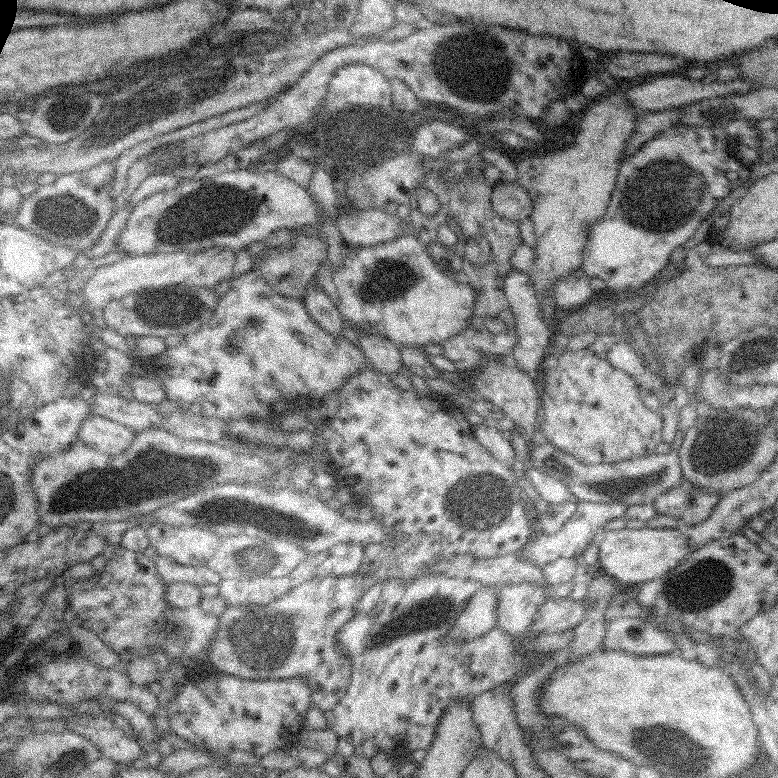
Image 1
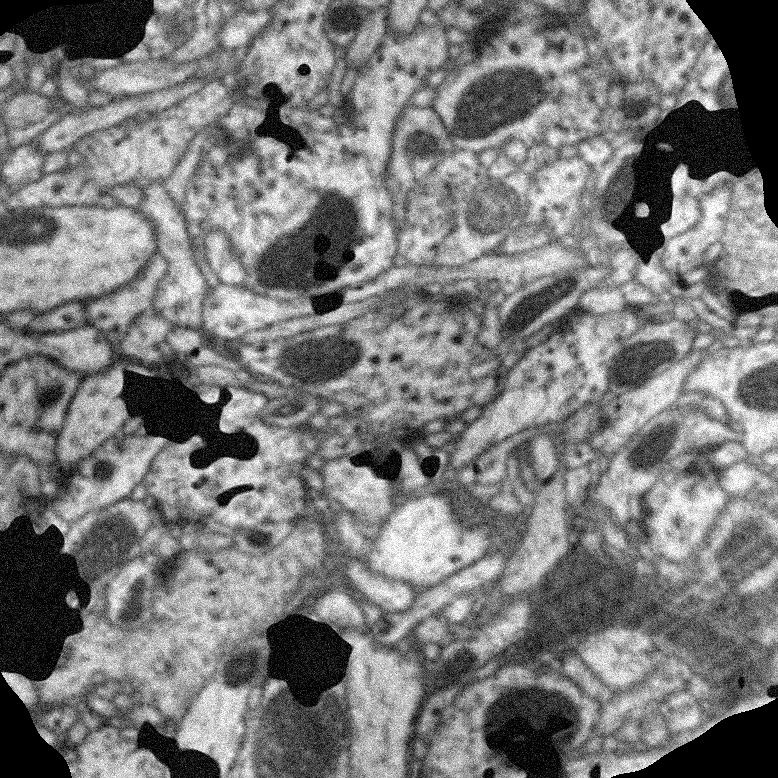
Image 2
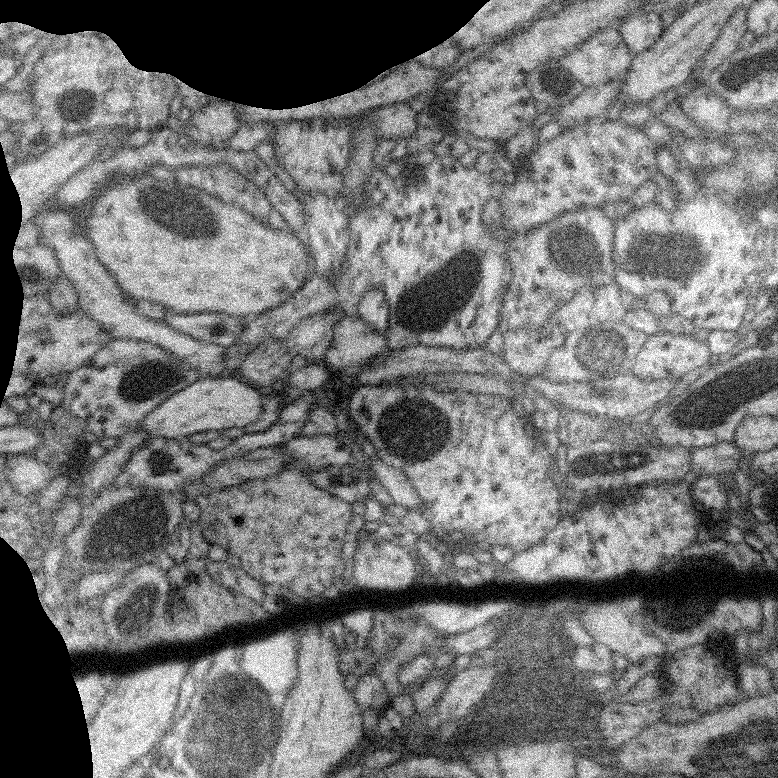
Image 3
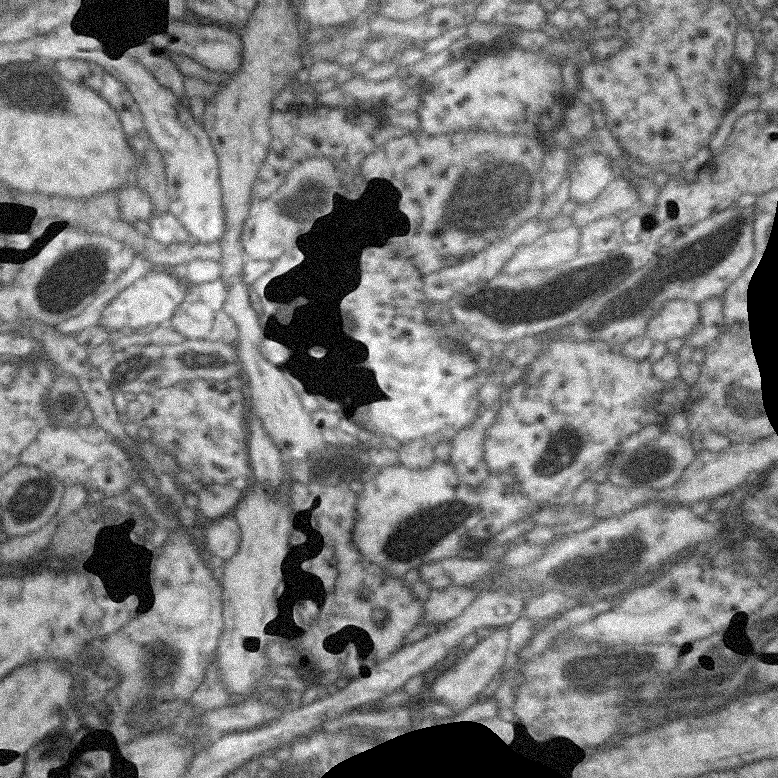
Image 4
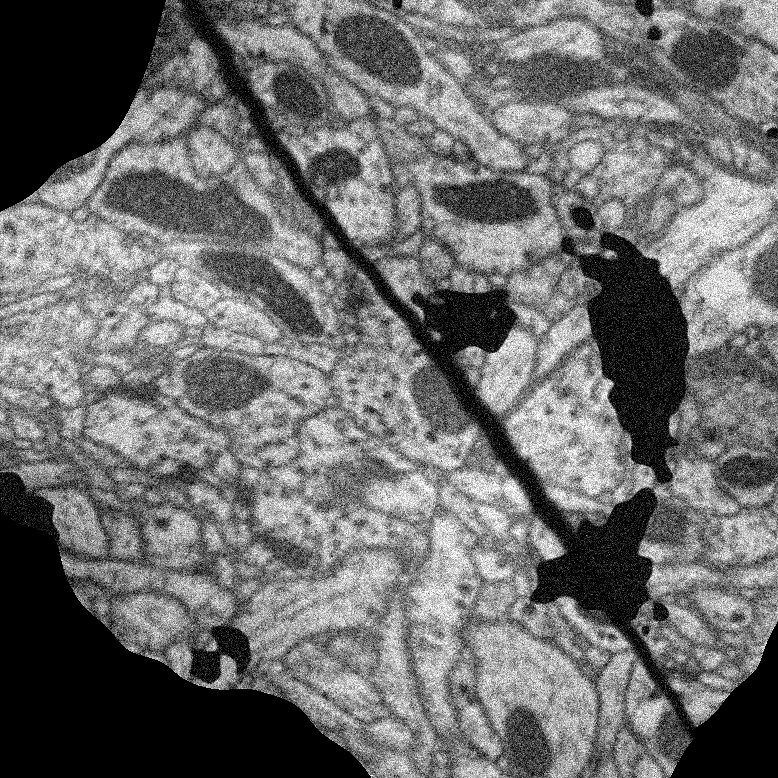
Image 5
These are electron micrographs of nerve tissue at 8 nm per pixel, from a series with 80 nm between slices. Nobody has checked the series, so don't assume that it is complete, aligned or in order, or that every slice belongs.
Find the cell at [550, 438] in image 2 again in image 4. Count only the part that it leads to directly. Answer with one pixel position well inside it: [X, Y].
[467, 462]

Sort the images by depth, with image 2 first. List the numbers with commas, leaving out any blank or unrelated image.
2, 3, 1, 5, 4

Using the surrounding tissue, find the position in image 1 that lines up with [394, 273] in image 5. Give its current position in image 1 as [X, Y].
[364, 395]

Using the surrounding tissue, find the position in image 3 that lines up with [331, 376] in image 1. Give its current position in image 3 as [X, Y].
[560, 541]

